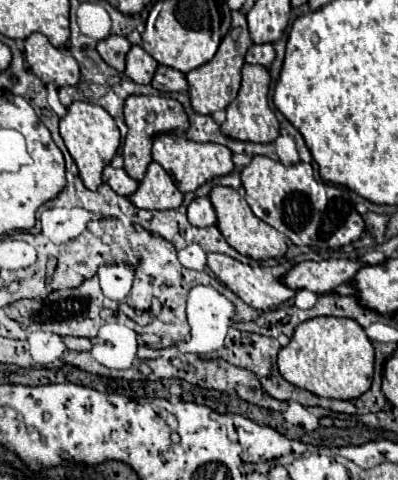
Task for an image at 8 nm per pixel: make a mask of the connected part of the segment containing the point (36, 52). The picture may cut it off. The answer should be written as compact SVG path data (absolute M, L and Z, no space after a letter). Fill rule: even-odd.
M32 34L24 42L28 68L44 82L54 86L74 86L80 80L80 68L68 50L54 48L44 34Z

